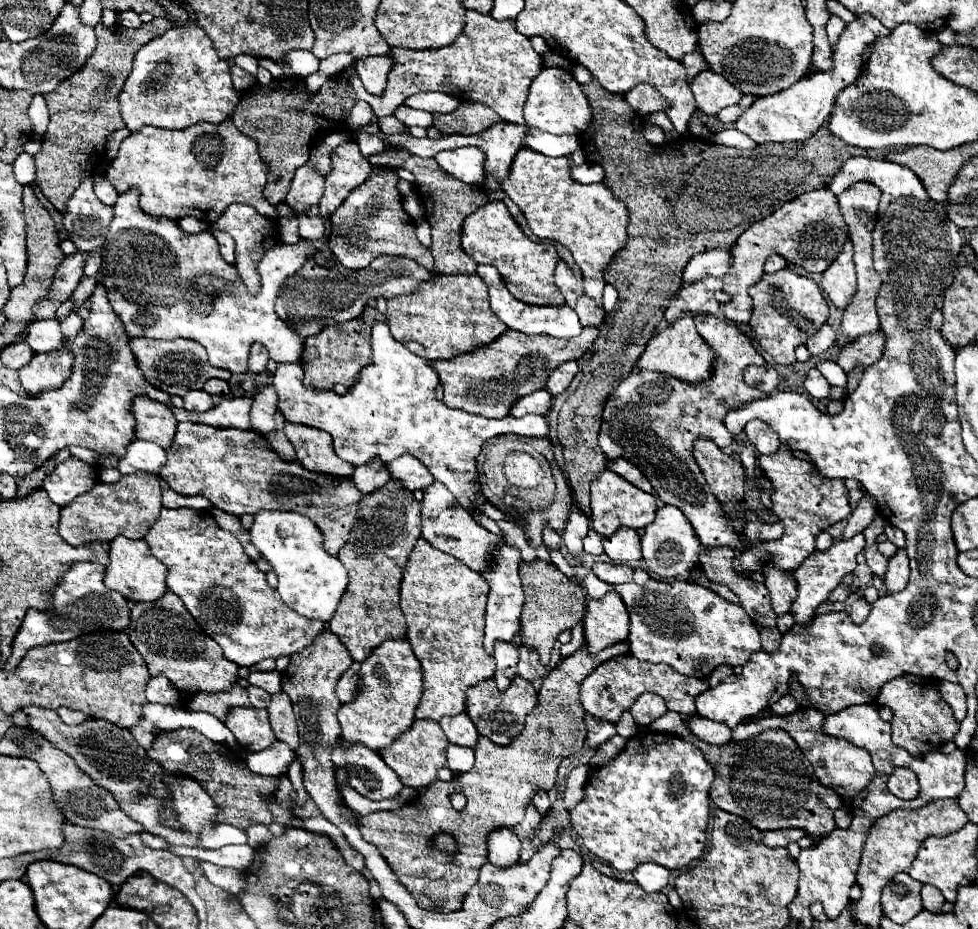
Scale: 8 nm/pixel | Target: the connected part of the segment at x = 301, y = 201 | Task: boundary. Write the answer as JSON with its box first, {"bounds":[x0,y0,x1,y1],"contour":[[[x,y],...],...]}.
{"bounds":[284,164,324,216],"contour":[[[304,164],[300,170],[296,170],[296,176],[292,180],[284,204],[288,204],[296,216],[302,214],[316,216],[322,192],[324,192],[324,178],[318,176],[310,164]]]}

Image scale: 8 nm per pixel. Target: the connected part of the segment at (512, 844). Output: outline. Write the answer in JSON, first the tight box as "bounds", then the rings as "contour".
{"bounds":[488,830,520,868],"contour":[[[496,830],[488,836],[488,860],[498,868],[510,868],[520,860],[520,840],[512,830]]]}

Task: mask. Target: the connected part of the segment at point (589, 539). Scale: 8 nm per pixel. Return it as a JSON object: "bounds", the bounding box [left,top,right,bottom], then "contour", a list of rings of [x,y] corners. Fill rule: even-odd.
{"bounds":[584,530,604,554],"contour":[[[588,530],[586,538],[584,538],[584,550],[588,554],[604,554],[604,546],[602,546],[602,536],[594,530]]]}

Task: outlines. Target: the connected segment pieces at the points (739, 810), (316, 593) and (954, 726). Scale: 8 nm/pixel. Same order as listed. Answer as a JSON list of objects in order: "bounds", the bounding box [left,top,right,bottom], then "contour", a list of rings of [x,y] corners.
[{"bounds":[678,716,842,840],"contour":[[[678,716],[678,736],[702,750],[704,758],[714,768],[716,778],[710,788],[710,800],[718,808],[748,820],[762,832],[800,828],[808,838],[820,840],[836,828],[834,812],[842,806],[842,798],[834,790],[820,786],[812,764],[804,758],[796,742],[782,730],[764,730],[740,744],[728,742],[712,746],[698,740],[688,728],[684,728],[682,718]]]},{"bounds":[250,510,348,622],"contour":[[[264,510],[254,516],[250,536],[252,544],[272,564],[272,570],[278,576],[276,590],[280,592],[284,604],[306,618],[328,622],[348,586],[348,574],[342,562],[324,550],[320,530],[316,530],[316,526],[312,526],[312,522],[308,522],[302,514]]]},{"bounds":[876,676,960,754],"contour":[[[898,676],[880,688],[876,700],[880,706],[888,706],[894,712],[892,718],[892,740],[896,746],[906,748],[910,754],[938,750],[944,742],[956,736],[960,724],[952,716],[952,708],[938,694],[938,680],[918,678],[918,676]]]}]

